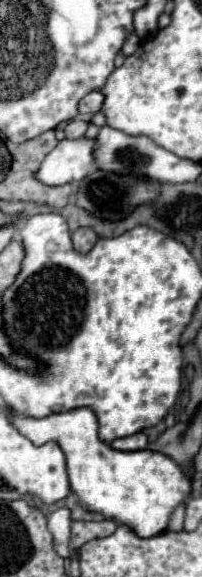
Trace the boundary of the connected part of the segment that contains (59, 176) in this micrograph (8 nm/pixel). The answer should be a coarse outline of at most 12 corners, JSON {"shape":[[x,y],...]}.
{"shape":[[93,138],[61,140],[37,178],[79,182],[95,166]]}

